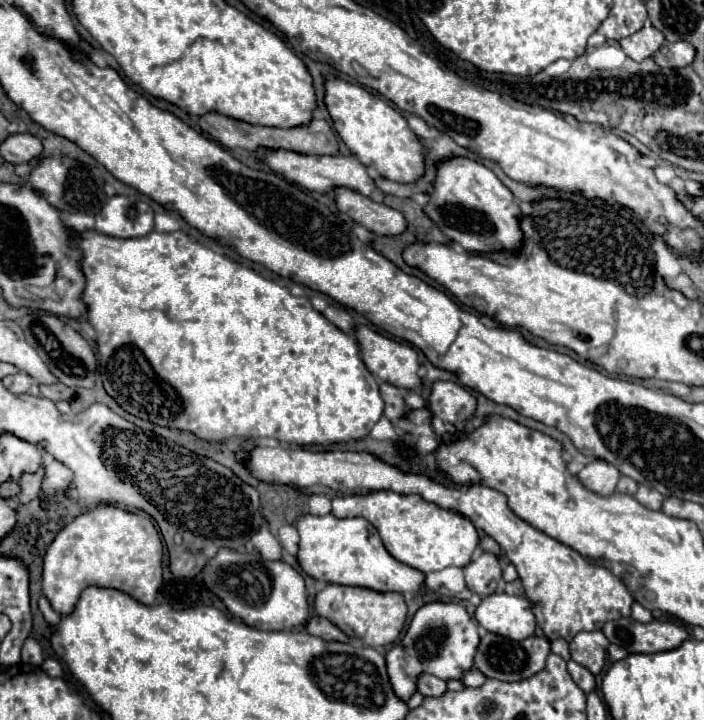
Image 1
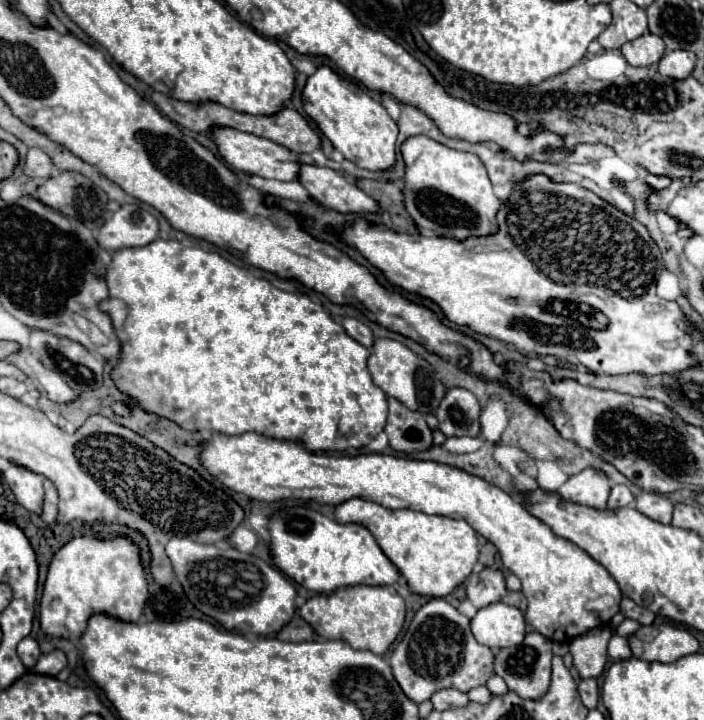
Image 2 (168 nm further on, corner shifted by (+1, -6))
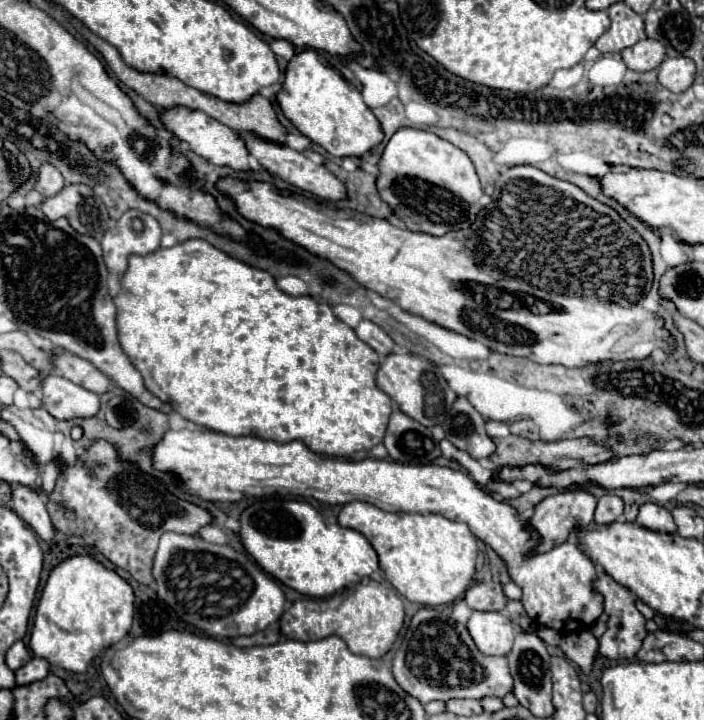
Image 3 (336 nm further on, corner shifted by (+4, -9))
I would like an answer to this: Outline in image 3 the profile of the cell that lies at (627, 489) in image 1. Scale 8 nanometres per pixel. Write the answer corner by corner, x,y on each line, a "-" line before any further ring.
608,493
598,499
596,511
594,511
594,523
596,525
610,525
622,517
622,511
624,511
622,499

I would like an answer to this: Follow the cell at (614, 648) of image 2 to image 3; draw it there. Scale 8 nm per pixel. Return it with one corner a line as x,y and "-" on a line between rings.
604,571
598,573
598,579
594,581
594,591
598,591
604,597
604,611
610,617
610,621
606,623
606,633
598,639
598,651
604,657
608,657
608,659
632,659
632,657
636,657
636,653
642,647
644,637
648,635
648,631
646,631
646,619
644,619
644,615
634,605
636,597
632,595
632,591
628,591
620,583
616,583

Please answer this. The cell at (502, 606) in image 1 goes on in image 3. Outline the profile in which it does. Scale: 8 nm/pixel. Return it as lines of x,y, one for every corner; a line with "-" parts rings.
474,611
468,631
484,655
508,655
514,643
512,621
496,611

